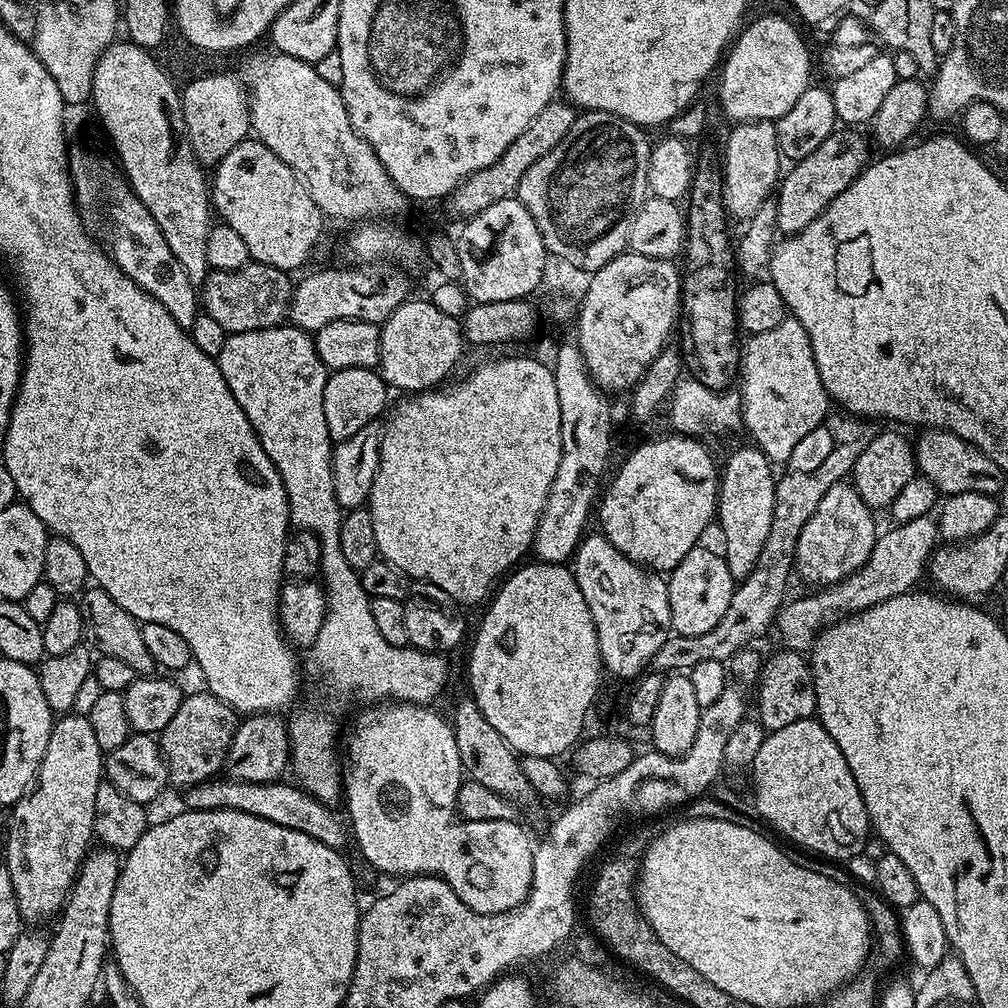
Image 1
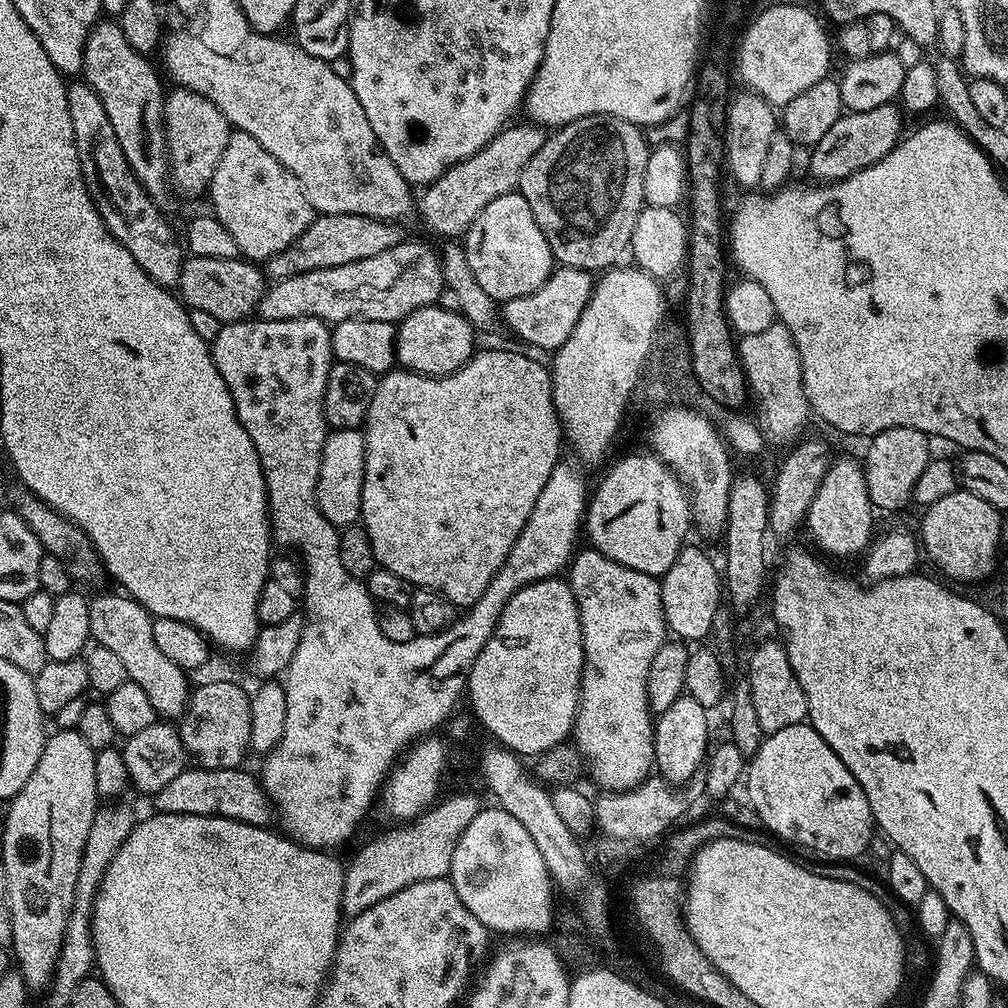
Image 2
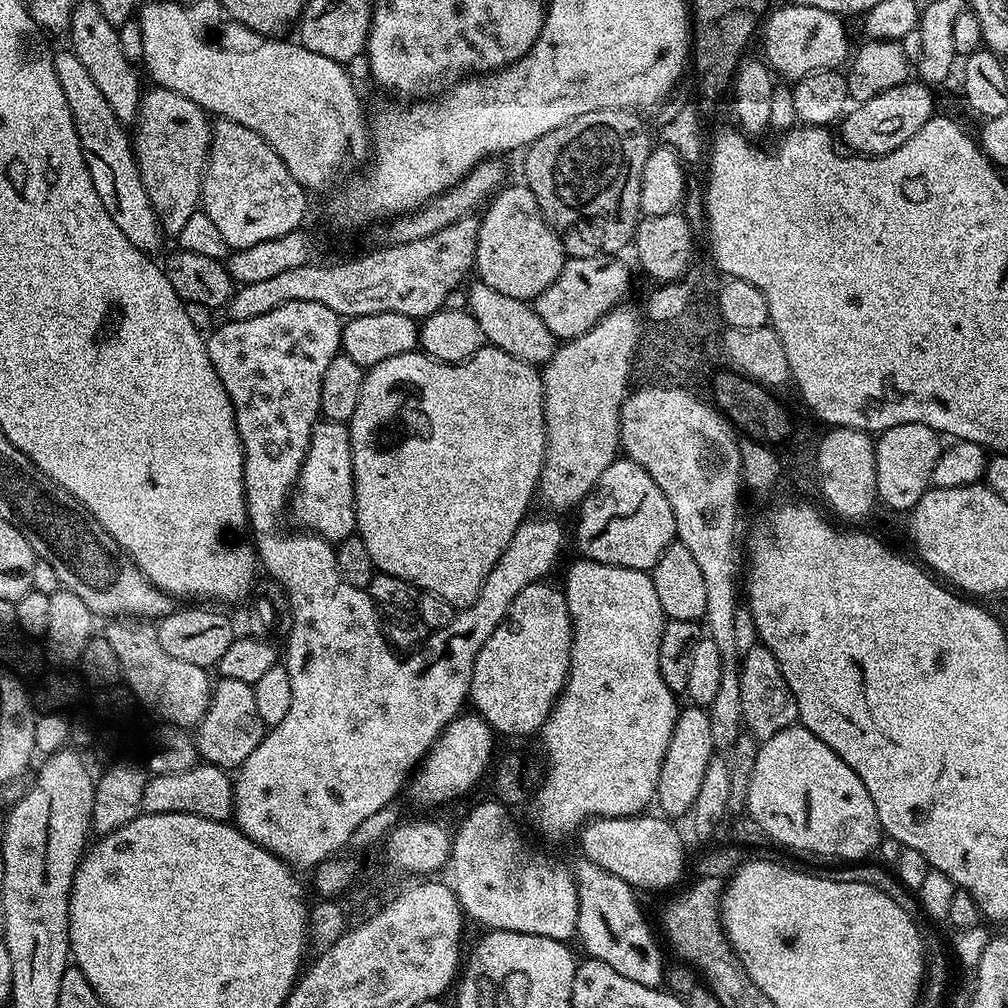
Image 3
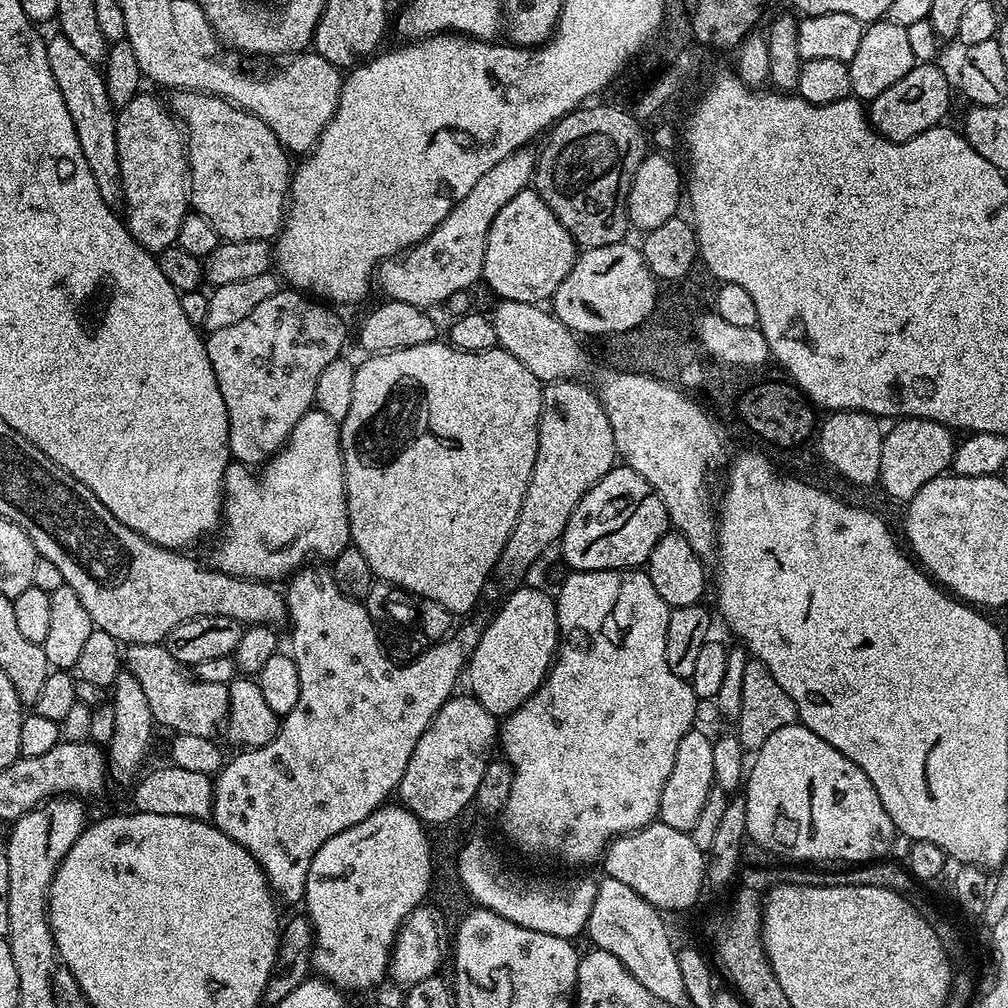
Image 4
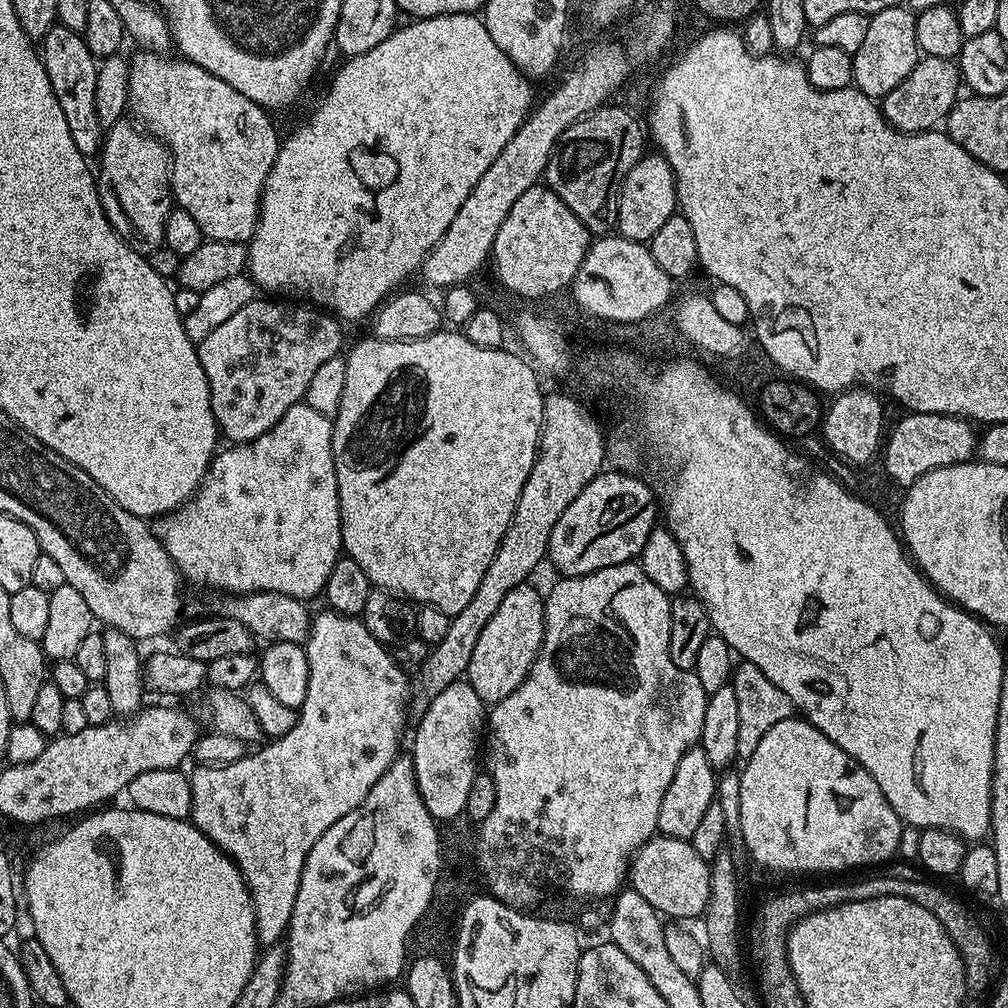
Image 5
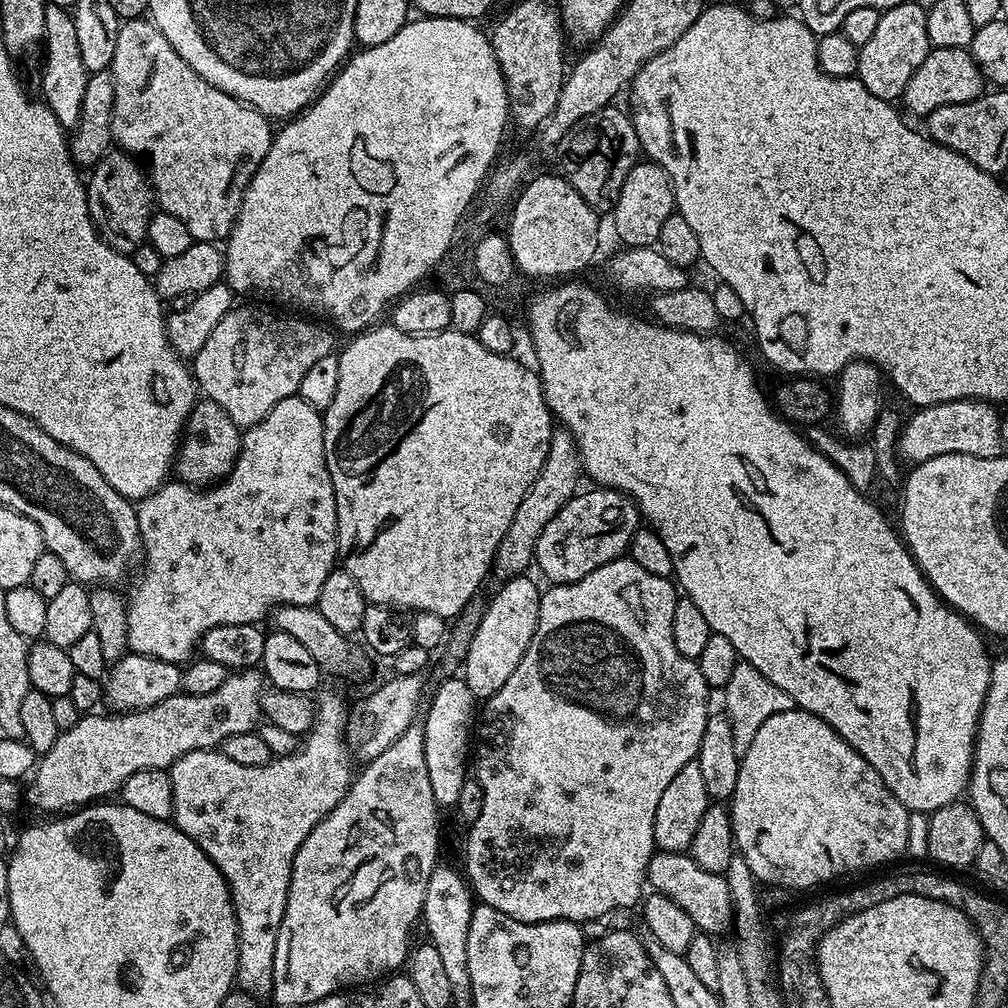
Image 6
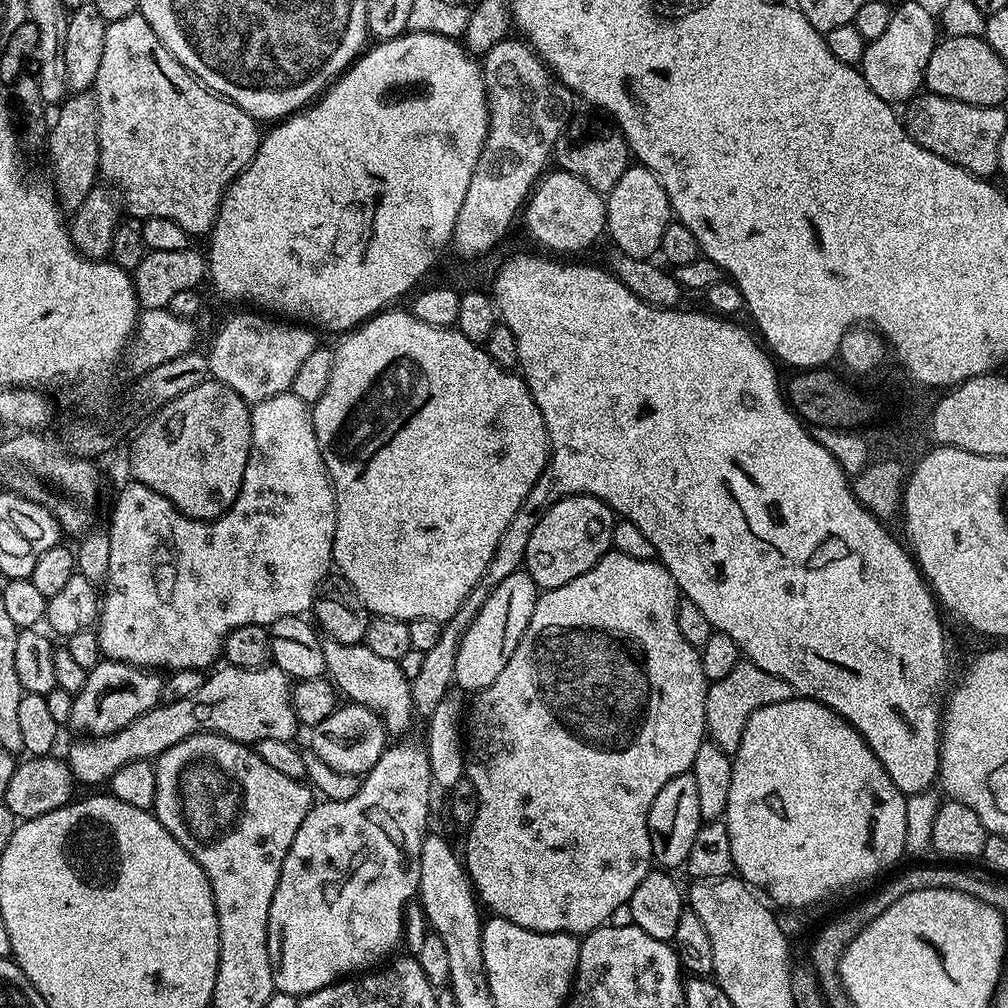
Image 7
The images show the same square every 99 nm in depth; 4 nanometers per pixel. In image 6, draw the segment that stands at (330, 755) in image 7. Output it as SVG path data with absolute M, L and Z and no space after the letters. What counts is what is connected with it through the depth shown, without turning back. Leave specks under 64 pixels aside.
M406 674L393 675L391 679L356 705L351 705L348 720L344 724L344 738L348 742L349 752L357 761L367 762L378 758L378 754L394 746L394 742L398 742L398 738L402 738L404 731L417 719L416 711L419 710L420 699L424 696L425 677Z

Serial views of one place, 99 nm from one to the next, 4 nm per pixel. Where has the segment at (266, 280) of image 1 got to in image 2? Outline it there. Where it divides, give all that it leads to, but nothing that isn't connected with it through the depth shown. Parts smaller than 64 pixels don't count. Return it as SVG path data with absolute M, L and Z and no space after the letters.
M189 255L180 271L179 299L191 310L203 310L213 318L218 318L221 325L249 319L255 313L265 291L266 277L263 271L255 263L243 258L231 260L230 258L198 258L197 256Z

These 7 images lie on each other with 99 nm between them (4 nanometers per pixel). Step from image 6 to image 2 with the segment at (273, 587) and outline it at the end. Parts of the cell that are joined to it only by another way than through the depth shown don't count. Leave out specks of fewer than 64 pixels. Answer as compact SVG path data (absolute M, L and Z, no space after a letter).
M337 428L329 431L322 450L322 466L316 487L316 501L322 514L337 530L343 530L360 520L362 510L362 482L366 446L360 428Z

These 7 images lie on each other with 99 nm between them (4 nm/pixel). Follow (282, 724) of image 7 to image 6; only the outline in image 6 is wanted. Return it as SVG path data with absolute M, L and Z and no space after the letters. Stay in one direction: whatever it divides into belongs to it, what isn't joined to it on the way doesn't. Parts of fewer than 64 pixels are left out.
M244 670L239 674L230 674L218 690L201 696L177 694L166 698L166 702L158 702L149 708L137 712L121 712L98 716L99 714L81 715L80 721L70 730L60 733L54 746L39 757L34 771L31 773L32 785L26 788L26 800L36 808L48 814L56 814L61 810L72 810L77 806L88 806L93 802L103 801L111 794L119 793L120 787L138 770L151 768L171 769L173 762L199 748L219 749L226 738L234 734L246 734L253 731L261 723L262 711L260 697L262 695L262 676L256 670Z

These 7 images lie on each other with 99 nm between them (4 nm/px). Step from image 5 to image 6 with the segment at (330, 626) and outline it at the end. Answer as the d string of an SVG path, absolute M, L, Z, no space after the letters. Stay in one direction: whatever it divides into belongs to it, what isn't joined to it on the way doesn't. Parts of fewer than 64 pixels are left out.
M326 697L321 704L317 703L315 705L312 728L303 737L302 743L299 745L299 751L290 753L289 756L277 756L269 764L264 764L263 766L241 766L238 762L230 762L230 758L226 758L223 751L213 750L211 748L199 748L175 760L170 769L172 785L174 786L172 820L176 827L182 830L182 834L186 834L186 838L194 838L196 845L208 855L210 862L214 862L214 866L218 866L222 878L226 878L226 882L228 883L228 889L232 895L234 914L238 922L238 970L236 971L235 983L238 985L239 991L246 992L253 998L261 998L260 996L268 998L272 994L274 950L278 942L278 930L282 926L282 918L286 914L286 898L290 890L290 874L292 873L292 859L294 858L294 854L298 854L298 846L302 846L302 842L306 842L306 834L310 834L310 830L314 830L314 826L318 826L318 822L322 817L330 814L330 810L334 810L334 806L338 806L338 802L342 802L342 798L348 792L349 786L352 785L354 779L354 768L352 772L354 757L349 752L348 742L344 738L344 724L348 720L348 713L349 709L346 707L346 704L344 708L342 697Z

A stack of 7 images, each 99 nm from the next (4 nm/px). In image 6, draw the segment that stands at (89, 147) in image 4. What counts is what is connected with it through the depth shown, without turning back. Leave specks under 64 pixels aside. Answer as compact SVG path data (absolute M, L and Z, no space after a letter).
M49 3L46 6L45 32L42 39L44 46L44 77L40 88L44 103L50 106L54 118L66 130L76 127L82 114L82 94L86 94L86 82L89 72L82 66L82 54L78 51L78 34L74 31L74 18L67 8L59 8Z

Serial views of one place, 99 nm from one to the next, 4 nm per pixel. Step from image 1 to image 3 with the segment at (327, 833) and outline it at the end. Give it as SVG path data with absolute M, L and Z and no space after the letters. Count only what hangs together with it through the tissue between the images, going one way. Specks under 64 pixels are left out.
M198 762L182 774L149 775L146 790L142 790L142 809L147 814L194 814L228 822L234 816L233 787L233 777L225 769Z

